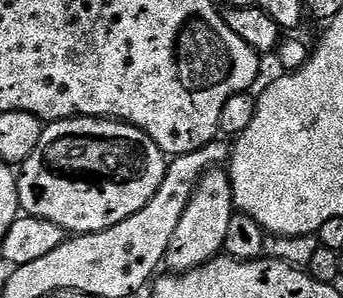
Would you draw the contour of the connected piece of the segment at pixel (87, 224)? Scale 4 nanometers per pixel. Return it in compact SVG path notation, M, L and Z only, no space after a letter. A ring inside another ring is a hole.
M80 116L69 120L55 120L47 123L43 127L42 133L40 134L40 142L36 146L36 150L32 150L32 154L21 164L20 171L17 173L18 207L25 215L44 218L48 222L56 222L56 226L60 226L63 233L66 234L103 232L120 222L124 222L124 218L132 218L132 214L139 212L153 198L156 190L160 190L160 182L164 182L167 163L168 157L166 153L160 150L160 146L156 146L156 142L152 142L152 138L148 138L148 134L144 134L140 129L131 124L123 124L121 120L108 120L93 116Z

